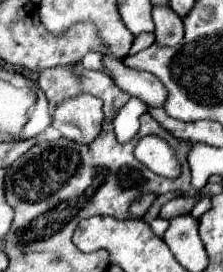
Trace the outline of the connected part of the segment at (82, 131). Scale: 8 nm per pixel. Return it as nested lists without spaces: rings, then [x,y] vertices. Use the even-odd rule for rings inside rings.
[[[75,95],[61,101],[53,111],[53,127],[75,143],[91,143],[103,123],[103,101],[93,95]]]

